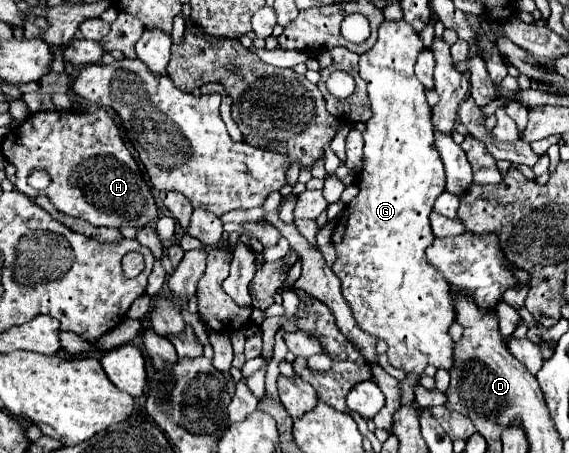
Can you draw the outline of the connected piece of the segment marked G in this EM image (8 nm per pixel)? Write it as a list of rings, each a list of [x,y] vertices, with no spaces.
[[[403,19],[383,21],[377,43],[359,59],[359,75],[367,83],[373,117],[365,123],[367,129],[363,133],[365,157],[363,169],[357,175],[361,191],[345,207],[341,221],[337,221],[331,235],[331,243],[337,251],[333,273],[341,279],[341,293],[355,315],[355,323],[371,337],[387,343],[387,359],[393,367],[417,375],[421,375],[427,365],[445,371],[453,367],[453,341],[449,337],[449,327],[455,321],[449,283],[425,257],[425,249],[435,239],[429,225],[429,213],[435,199],[445,191],[445,169],[433,143],[431,109],[425,101],[425,89],[413,71],[423,49],[419,33]]]

